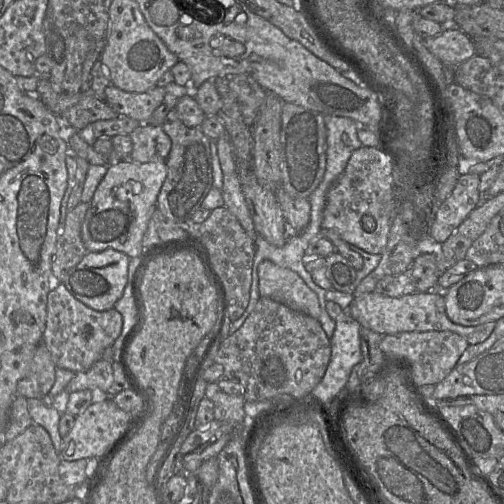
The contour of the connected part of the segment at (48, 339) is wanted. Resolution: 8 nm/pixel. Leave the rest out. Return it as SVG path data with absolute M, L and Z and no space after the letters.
M60 283L48 293L46 325L42 341L48 348L56 367L71 370L74 373L85 372L102 358L102 354L107 348L113 345L121 333L122 325L122 315L115 308L105 311L93 310L75 299L64 284Z

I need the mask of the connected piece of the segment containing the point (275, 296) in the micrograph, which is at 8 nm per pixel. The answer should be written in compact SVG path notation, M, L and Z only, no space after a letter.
M263 260L258 266L259 294L318 320L320 304L317 294L294 271Z

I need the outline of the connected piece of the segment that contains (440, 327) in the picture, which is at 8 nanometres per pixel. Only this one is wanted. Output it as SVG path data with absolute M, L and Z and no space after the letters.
M375 291L364 293L358 297L354 297L348 309L343 309L351 315L361 327L368 328L381 336L388 334L395 334L399 332L426 332L426 331L451 331L463 337L468 344L474 345L484 342L492 333L495 322L486 322L477 326L462 326L453 323L446 315L445 312L445 298L434 292L415 292L400 297L389 297L379 294Z

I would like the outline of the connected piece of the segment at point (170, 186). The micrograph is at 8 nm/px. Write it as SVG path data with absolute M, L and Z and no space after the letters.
M175 108L168 112L162 128L171 140L171 150L166 158L167 175L158 194L157 209L175 223L184 223L201 207L213 186L211 139L200 128L186 127Z

